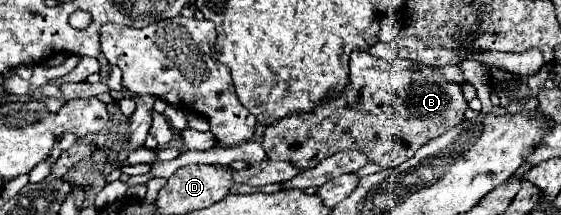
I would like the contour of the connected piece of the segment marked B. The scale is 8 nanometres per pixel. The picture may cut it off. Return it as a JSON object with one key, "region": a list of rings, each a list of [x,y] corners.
{"region":[[[358,50],[350,54],[350,78],[346,88],[320,100],[320,104],[310,112],[290,114],[282,120],[276,120],[274,124],[268,124],[264,128],[262,146],[270,160],[290,160],[300,168],[314,168],[322,158],[332,156],[340,150],[360,150],[368,154],[374,164],[396,168],[404,160],[412,158],[416,150],[428,140],[444,134],[456,124],[462,124],[462,114],[466,108],[468,104],[462,96],[460,84],[448,82],[442,74],[436,74],[430,68],[424,68],[408,58],[398,58],[396,66],[392,66],[366,50]]]}

